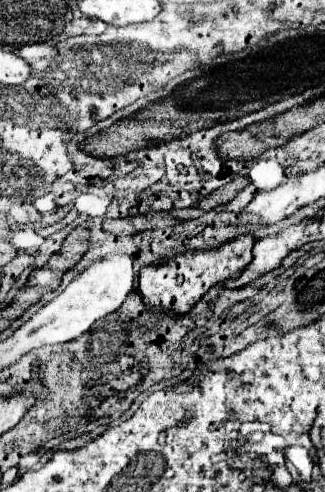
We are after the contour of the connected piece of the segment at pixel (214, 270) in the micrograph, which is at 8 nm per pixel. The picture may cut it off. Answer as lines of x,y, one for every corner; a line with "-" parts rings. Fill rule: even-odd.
241,234
235,240
229,240
221,244
219,248
211,250
189,250
179,254
169,254
159,258
159,262
147,264
139,272
139,292
147,306
153,306
157,310
169,310
175,314
185,314
189,308
201,300
201,296
217,282
235,278
253,258
253,246
255,238
253,234

